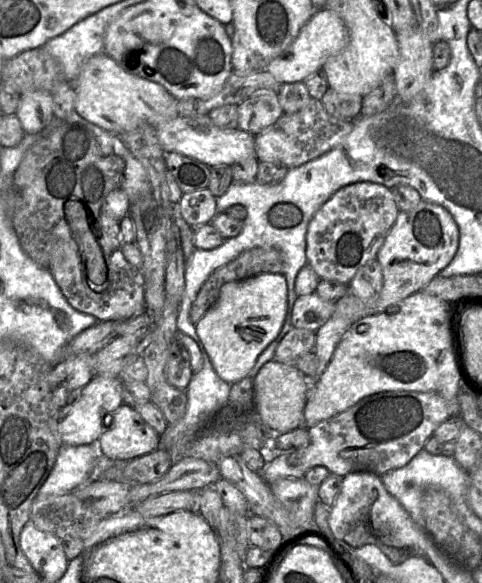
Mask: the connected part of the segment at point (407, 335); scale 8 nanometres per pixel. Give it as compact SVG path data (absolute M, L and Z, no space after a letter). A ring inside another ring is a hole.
M418 291L385 311L354 323L308 397L301 427L310 428L367 396L385 391L433 392L451 402L458 401L460 379L450 346L446 303Z

